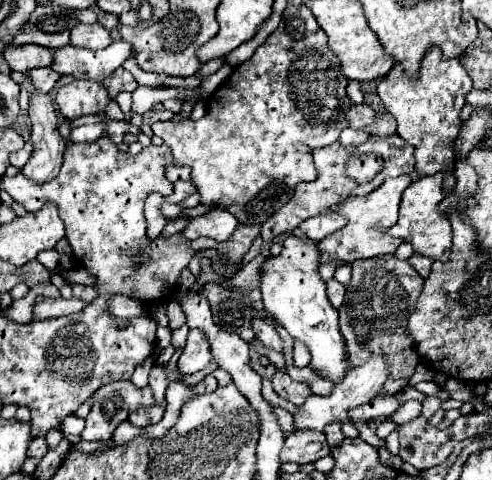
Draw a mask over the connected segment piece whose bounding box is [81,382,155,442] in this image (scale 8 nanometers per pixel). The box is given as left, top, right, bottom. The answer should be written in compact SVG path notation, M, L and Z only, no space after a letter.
M109 382L101 386L93 396L93 410L87 416L87 424L81 432L83 440L101 442L113 436L113 430L127 420L131 412L141 406L153 406L153 390L149 386L137 388L133 382Z

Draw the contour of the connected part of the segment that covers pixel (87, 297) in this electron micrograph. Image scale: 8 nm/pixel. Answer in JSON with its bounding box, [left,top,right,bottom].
[73,284,97,302]

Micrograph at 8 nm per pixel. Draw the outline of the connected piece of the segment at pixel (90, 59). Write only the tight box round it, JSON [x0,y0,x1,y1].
[51,40,131,82]

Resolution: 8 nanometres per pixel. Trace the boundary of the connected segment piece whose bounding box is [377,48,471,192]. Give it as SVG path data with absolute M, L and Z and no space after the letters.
M431 48L419 70L419 78L413 80L405 76L399 64L391 68L391 72L379 82L377 94L389 114L397 120L397 134L415 148L417 158L417 172L421 176L431 176L437 172L443 172L443 190L453 192L455 178L453 178L453 144L461 130L461 108L465 106L465 94L471 90L471 78L465 72L465 68L459 64L459 60L447 60L443 62L441 50Z

